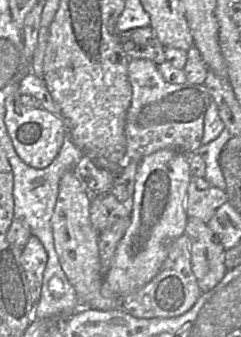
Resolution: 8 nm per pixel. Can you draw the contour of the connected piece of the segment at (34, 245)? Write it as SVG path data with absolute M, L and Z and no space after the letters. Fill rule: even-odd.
M31 236L22 248L21 264L24 268L32 303L35 309L40 300L43 283L43 274L48 256L40 240Z

